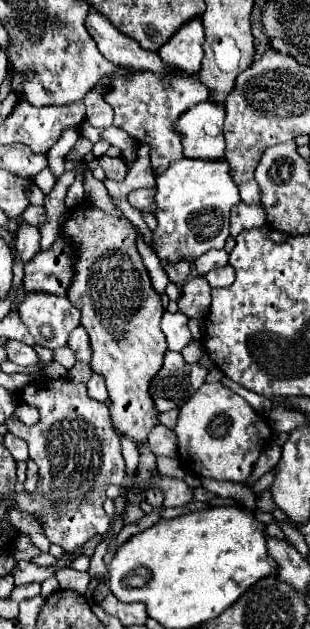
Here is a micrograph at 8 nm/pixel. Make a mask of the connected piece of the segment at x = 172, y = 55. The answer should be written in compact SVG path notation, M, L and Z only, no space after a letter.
M195 16L191 22L185 22L185 26L181 26L163 48L159 48L159 56L167 66L189 74L199 72L203 58L203 36L203 20Z

